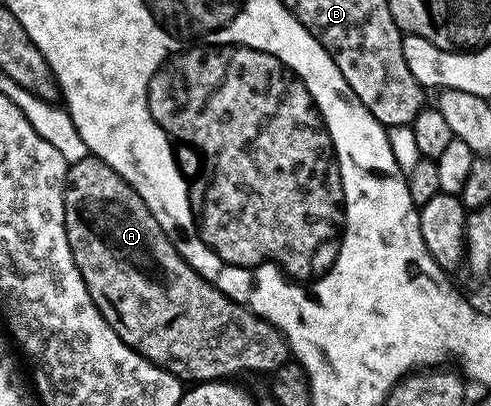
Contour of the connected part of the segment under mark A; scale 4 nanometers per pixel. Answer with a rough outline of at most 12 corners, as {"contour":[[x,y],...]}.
{"contour":[[110,164],[64,223],[106,324],[185,383],[289,361],[176,251]]}

